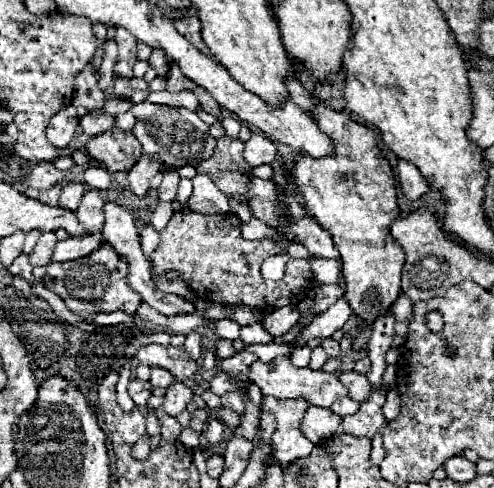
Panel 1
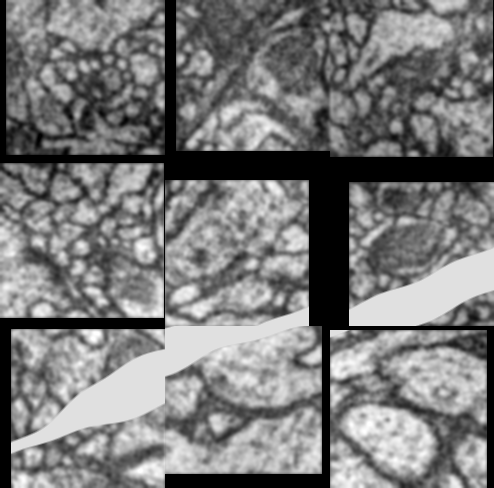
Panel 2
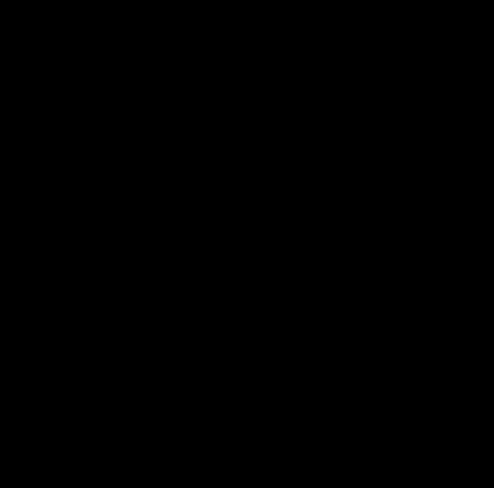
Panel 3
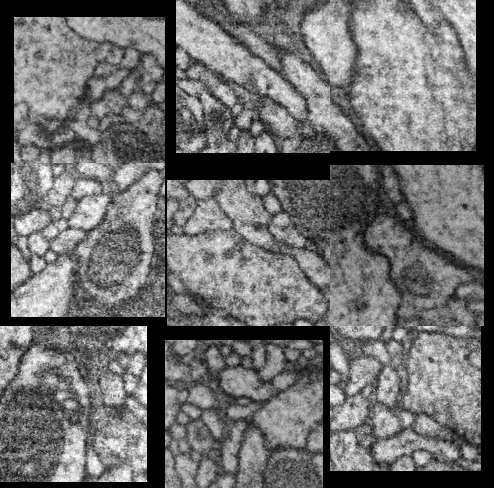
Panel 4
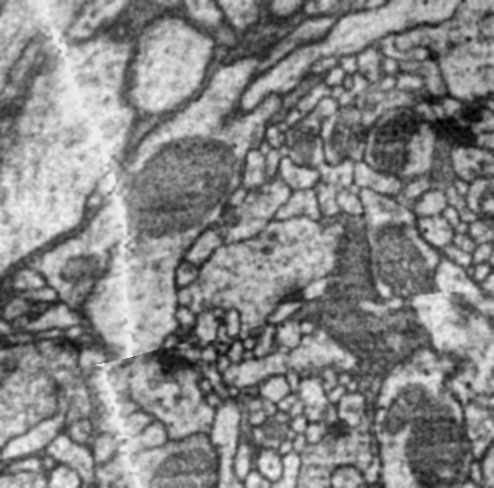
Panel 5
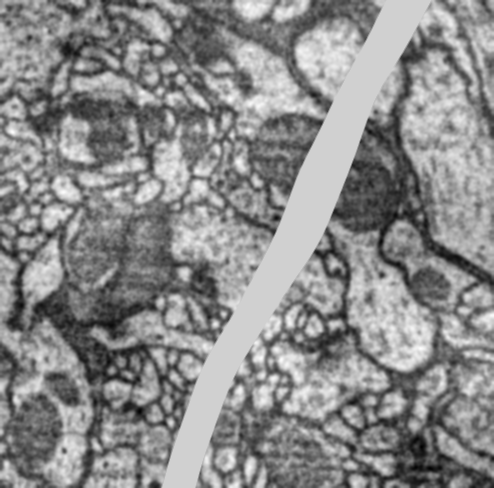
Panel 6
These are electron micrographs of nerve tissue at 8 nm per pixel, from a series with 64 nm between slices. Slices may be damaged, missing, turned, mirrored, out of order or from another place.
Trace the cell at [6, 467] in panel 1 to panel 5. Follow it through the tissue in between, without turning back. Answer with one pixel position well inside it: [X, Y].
[493, 364]

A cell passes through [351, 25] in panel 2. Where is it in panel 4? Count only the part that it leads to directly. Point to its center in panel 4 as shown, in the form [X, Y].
[37, 220]

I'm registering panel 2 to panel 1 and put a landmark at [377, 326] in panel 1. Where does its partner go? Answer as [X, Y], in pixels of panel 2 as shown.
[110, 276]

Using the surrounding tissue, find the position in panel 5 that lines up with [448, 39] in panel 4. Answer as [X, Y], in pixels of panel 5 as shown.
[41, 40]

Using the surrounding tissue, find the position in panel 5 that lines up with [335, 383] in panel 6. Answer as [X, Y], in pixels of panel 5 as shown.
[155, 390]

